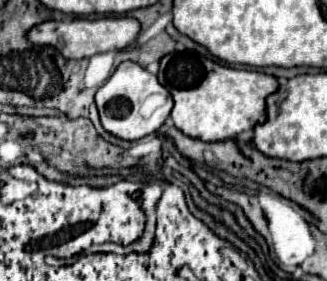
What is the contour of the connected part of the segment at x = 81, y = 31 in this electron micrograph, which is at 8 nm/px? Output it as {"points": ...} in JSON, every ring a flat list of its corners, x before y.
{"points":[[75,18,75,20,47,20,41,22,39,26,33,26,27,32,27,40,37,46,55,46,63,58,79,60,87,58,99,52,109,52,109,50,121,50,129,44,135,42,139,34,139,22,135,18,97,18,97,20,87,20,87,18]]}

